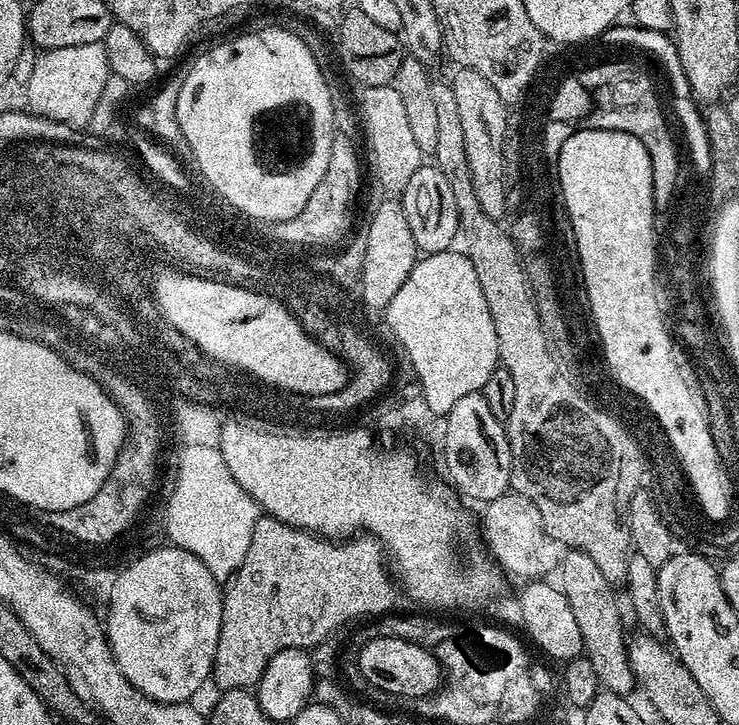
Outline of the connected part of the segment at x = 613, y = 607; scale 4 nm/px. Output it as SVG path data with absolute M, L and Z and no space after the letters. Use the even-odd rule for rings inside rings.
M568 550L560 557L558 575L560 592L566 594L578 630L581 631L584 655L598 675L601 687L616 696L627 697L637 687L634 670L630 670L626 631L621 626L615 587L602 575L602 570L590 559L590 554Z

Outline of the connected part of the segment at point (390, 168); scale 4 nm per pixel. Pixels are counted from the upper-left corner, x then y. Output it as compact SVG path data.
M391 84L382 86L361 87L360 91L360 124L364 127L364 140L368 143L368 160L372 163L372 172L376 180L385 188L385 193L403 193L406 182L414 178L414 174L422 167L422 153L418 150L418 142L410 131L406 109L402 107L402 98L398 98L398 90L394 90Z

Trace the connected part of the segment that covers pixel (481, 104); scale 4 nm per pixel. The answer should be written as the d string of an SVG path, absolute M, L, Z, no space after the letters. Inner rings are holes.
M457 67L456 73L450 77L454 90L454 99L458 102L458 114L462 117L462 135L466 138L466 162L470 166L470 174L474 182L474 194L478 194L478 202L482 210L497 220L502 202L500 193L500 139L505 137L507 128L507 106L502 98L498 98L498 90L478 74L478 70Z

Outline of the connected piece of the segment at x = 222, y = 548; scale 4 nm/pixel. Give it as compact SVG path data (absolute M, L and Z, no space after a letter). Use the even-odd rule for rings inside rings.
M192 448L192 452L184 456L184 476L180 477L180 490L176 492L171 516L164 528L172 533L177 548L181 548L187 555L197 556L216 580L227 582L238 566L242 566L246 550L250 550L250 538L254 534L257 515L257 504L252 501L250 494L246 494L246 490L242 490L242 486L238 486L222 456L208 452L208 448Z

